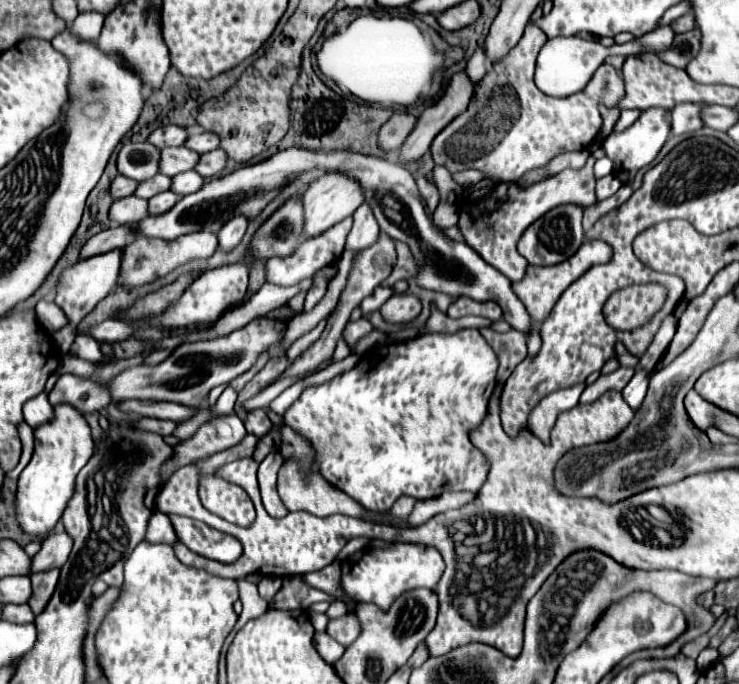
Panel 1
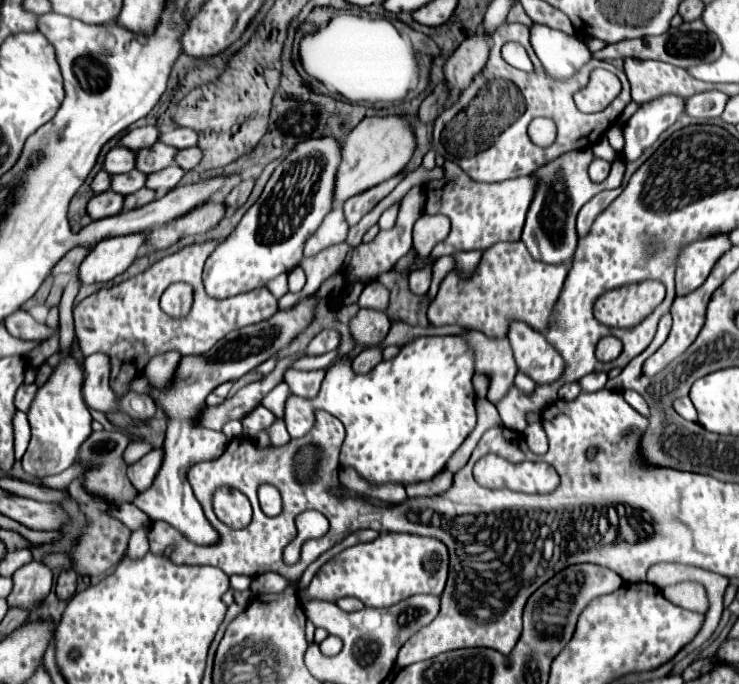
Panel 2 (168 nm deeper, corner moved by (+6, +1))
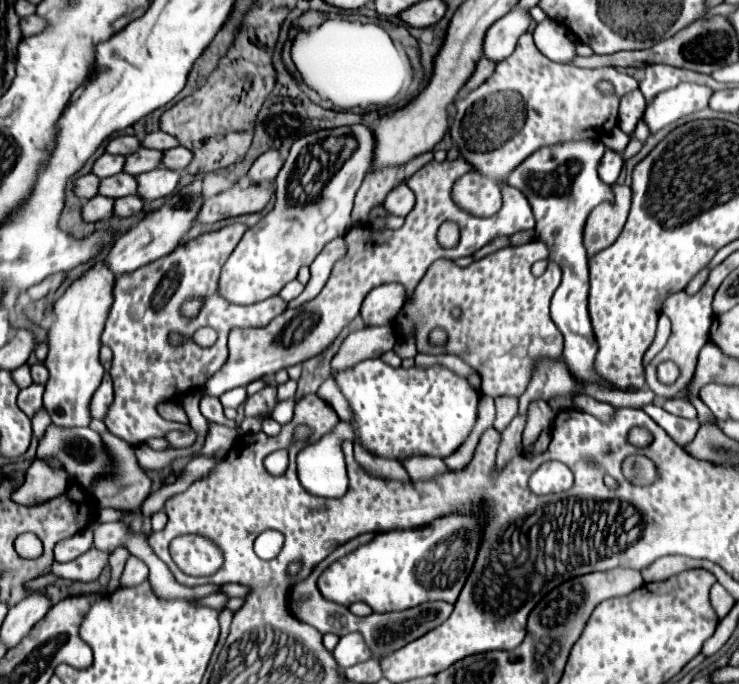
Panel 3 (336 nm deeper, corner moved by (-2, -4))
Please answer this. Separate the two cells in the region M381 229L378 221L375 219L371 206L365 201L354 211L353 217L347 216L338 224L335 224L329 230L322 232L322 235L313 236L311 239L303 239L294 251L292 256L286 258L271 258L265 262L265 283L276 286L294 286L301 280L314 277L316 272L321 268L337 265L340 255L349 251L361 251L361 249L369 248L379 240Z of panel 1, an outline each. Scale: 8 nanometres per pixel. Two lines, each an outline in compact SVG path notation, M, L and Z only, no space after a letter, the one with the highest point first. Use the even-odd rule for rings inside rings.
M365 201L354 211L353 226L347 236L345 249L349 251L361 251L369 248L379 240L381 229L375 219L371 206Z
M347 216L322 235L313 236L311 239L303 239L292 256L286 258L271 258L265 262L265 283L276 286L294 286L301 280L314 277L321 268L337 265L340 255L345 252L347 236L353 226L353 217Z

